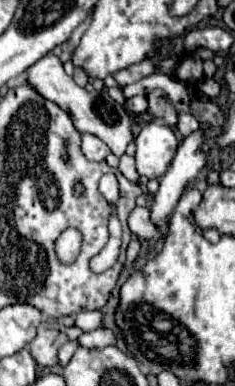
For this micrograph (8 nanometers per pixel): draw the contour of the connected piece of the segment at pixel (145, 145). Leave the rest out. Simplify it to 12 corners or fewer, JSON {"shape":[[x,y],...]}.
{"shape":[[149,122],[135,138],[137,172],[161,178],[177,152],[175,132]]}

